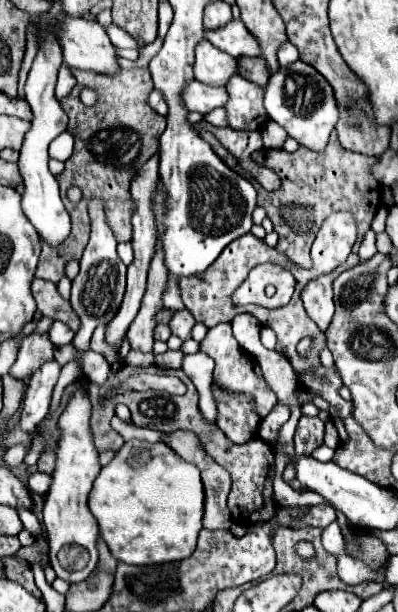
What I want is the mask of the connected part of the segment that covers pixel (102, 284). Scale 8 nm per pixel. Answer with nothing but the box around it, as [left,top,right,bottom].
[70,200,126,352]

